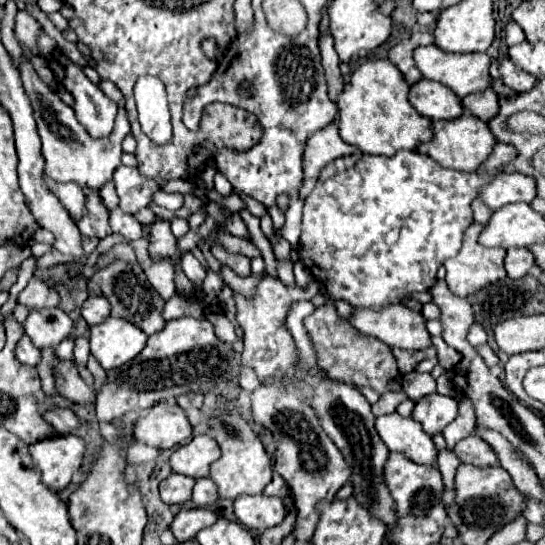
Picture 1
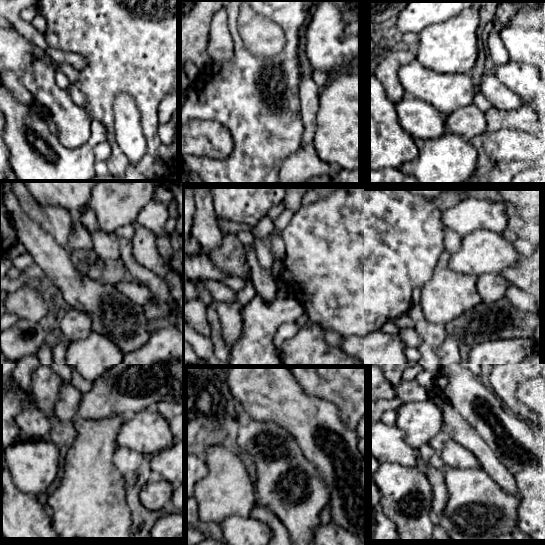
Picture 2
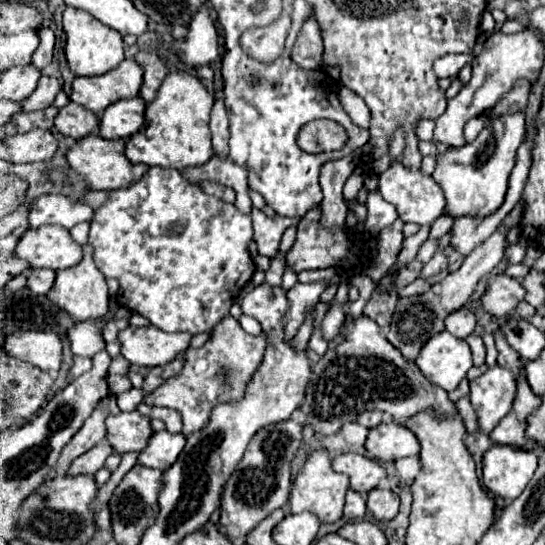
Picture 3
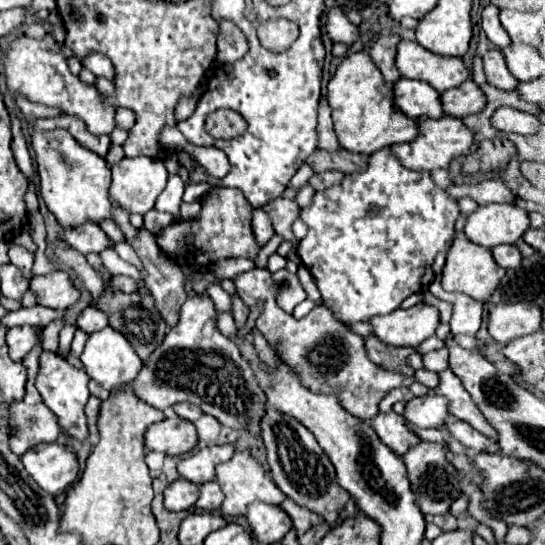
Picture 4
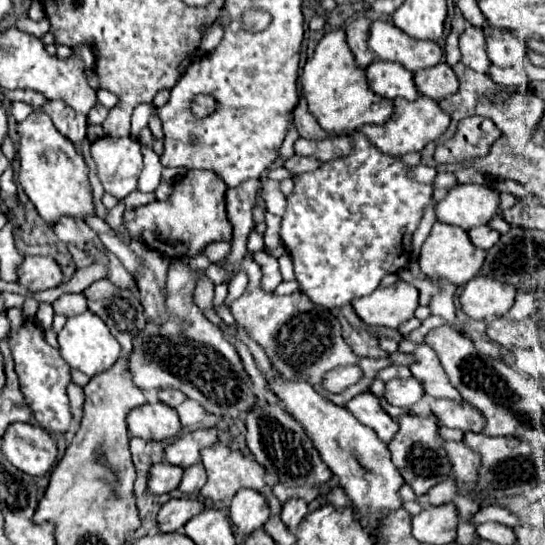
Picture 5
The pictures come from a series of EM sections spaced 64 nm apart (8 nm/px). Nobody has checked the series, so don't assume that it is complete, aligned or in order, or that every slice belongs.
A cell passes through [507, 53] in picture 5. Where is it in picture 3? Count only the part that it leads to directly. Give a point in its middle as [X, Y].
[16, 83]

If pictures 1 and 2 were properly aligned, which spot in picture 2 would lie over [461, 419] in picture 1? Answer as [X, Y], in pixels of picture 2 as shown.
[448, 428]

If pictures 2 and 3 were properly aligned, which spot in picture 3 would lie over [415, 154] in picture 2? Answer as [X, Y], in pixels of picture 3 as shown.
[125, 154]

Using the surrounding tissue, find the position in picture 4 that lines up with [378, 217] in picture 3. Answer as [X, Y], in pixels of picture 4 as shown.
[170, 209]

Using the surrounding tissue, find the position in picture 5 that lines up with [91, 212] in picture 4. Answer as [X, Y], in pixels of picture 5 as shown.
[69, 196]

